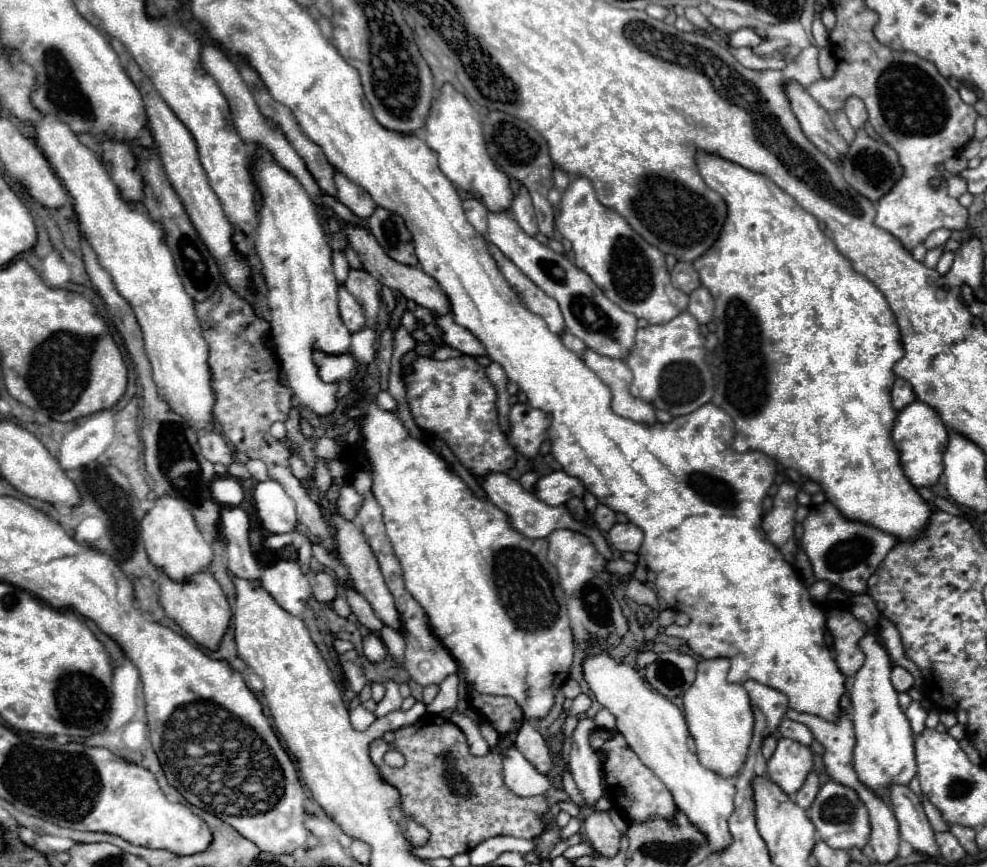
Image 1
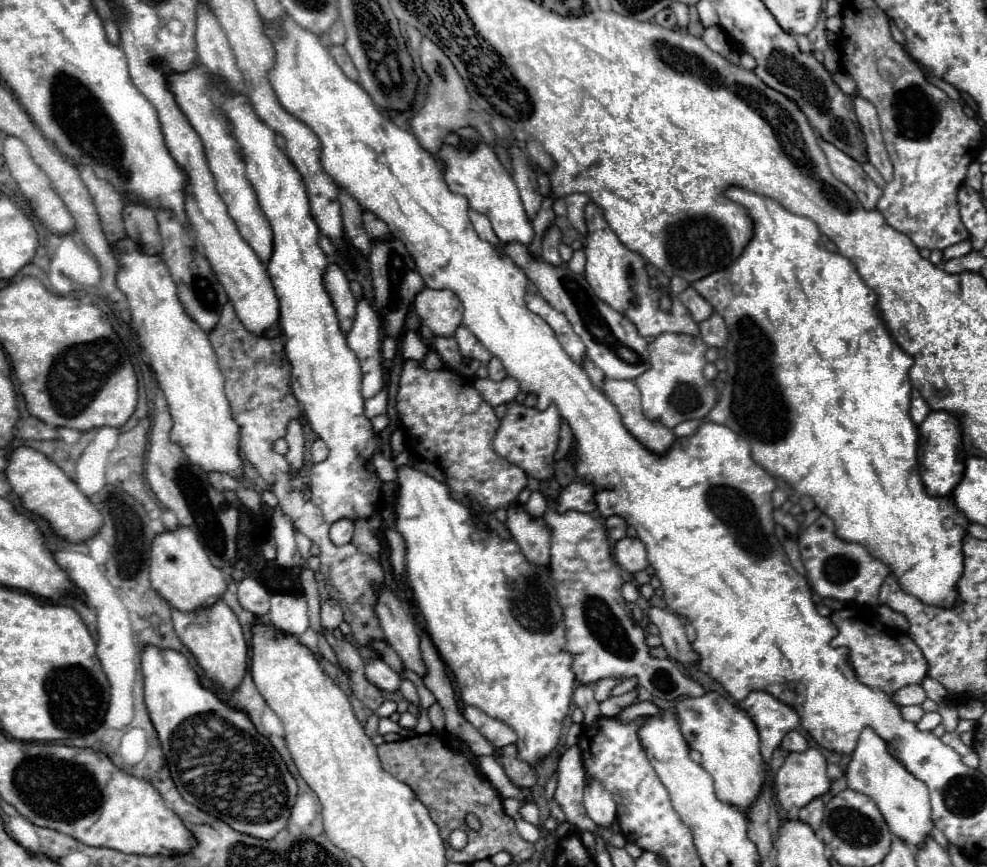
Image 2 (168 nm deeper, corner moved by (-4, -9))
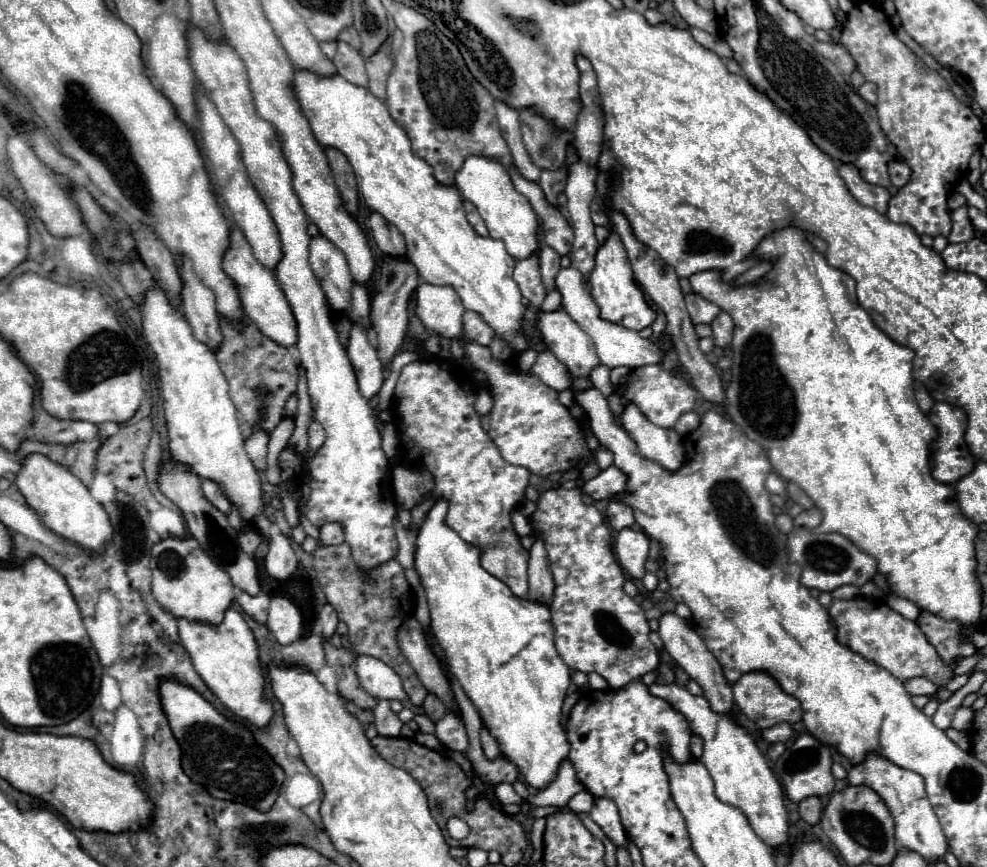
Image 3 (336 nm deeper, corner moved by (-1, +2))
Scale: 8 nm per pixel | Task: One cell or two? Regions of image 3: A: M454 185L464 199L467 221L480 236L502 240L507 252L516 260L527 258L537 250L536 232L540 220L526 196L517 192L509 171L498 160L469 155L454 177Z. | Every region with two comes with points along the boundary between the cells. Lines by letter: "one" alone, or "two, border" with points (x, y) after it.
A: two, border (464, 199), (468, 199), (474, 205), (482, 217), (489, 235)

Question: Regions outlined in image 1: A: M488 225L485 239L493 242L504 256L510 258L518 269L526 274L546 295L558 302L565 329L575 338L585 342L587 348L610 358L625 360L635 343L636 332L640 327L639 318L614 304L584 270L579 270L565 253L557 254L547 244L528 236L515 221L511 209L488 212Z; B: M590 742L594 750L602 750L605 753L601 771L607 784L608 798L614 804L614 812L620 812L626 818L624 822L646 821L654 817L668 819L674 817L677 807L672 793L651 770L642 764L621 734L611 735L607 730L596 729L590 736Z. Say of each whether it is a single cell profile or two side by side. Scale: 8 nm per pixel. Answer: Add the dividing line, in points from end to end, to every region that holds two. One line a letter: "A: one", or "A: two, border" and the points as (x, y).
A: one
B: one

